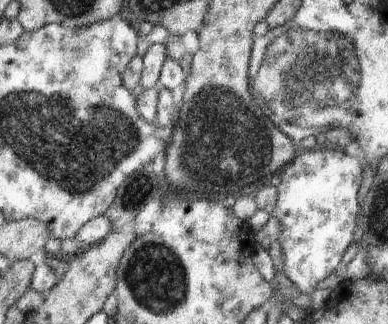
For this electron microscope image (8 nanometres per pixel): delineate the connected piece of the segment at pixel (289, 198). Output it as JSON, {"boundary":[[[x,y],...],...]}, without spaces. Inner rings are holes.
{"boundary":[[[318,146],[304,153],[298,152],[294,160],[280,170],[278,200],[271,216],[282,226],[282,236],[277,241],[282,246],[284,273],[302,294],[312,294],[324,278],[332,272],[340,272],[340,262],[354,240],[356,218],[361,207],[358,204],[358,189],[362,184],[363,167],[361,159],[347,154],[341,148],[324,149]]]}

